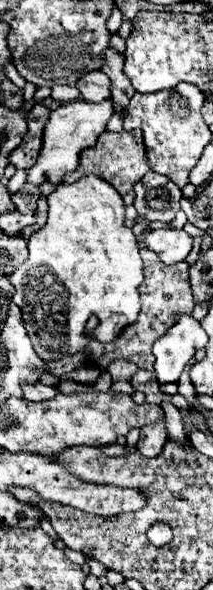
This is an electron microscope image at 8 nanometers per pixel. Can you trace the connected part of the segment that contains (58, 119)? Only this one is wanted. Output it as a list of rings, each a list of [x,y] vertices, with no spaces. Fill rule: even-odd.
[[[79,99],[73,103],[61,103],[57,109],[53,109],[43,131],[43,149],[39,151],[37,163],[31,169],[27,169],[27,183],[33,183],[35,187],[41,187],[43,183],[59,185],[65,173],[75,171],[79,167],[81,151],[89,145],[95,145],[99,133],[105,131],[105,123],[111,117],[111,113],[111,99],[101,103],[87,103]]]

